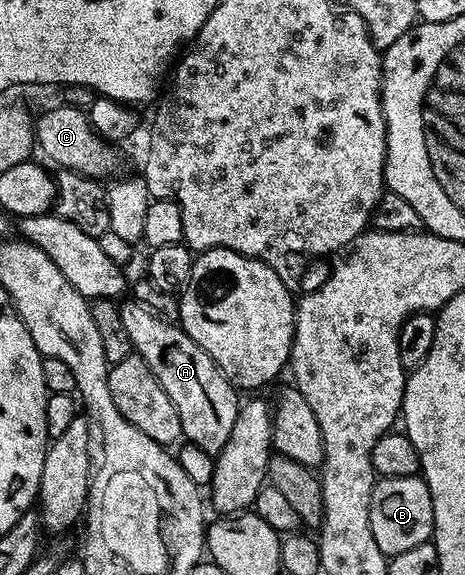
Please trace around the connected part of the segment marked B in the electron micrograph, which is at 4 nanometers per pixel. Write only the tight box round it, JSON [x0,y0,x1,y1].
[370,476,434,559]

